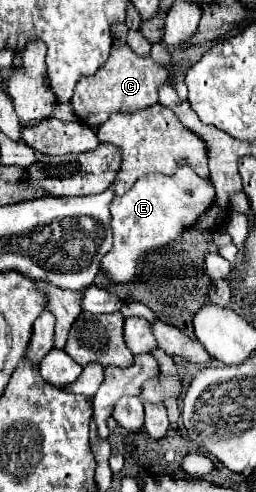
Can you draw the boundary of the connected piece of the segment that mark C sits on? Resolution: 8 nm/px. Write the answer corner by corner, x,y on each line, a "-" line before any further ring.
115,45
111,49
107,63
101,67
101,71
97,71
97,75
93,75
93,77
83,77
77,83
71,105
81,123
97,129
117,111
135,113
135,111
155,105
157,103
157,87
161,83
165,83
167,77
169,77
167,69
163,65
159,65
157,61
135,55
127,45

